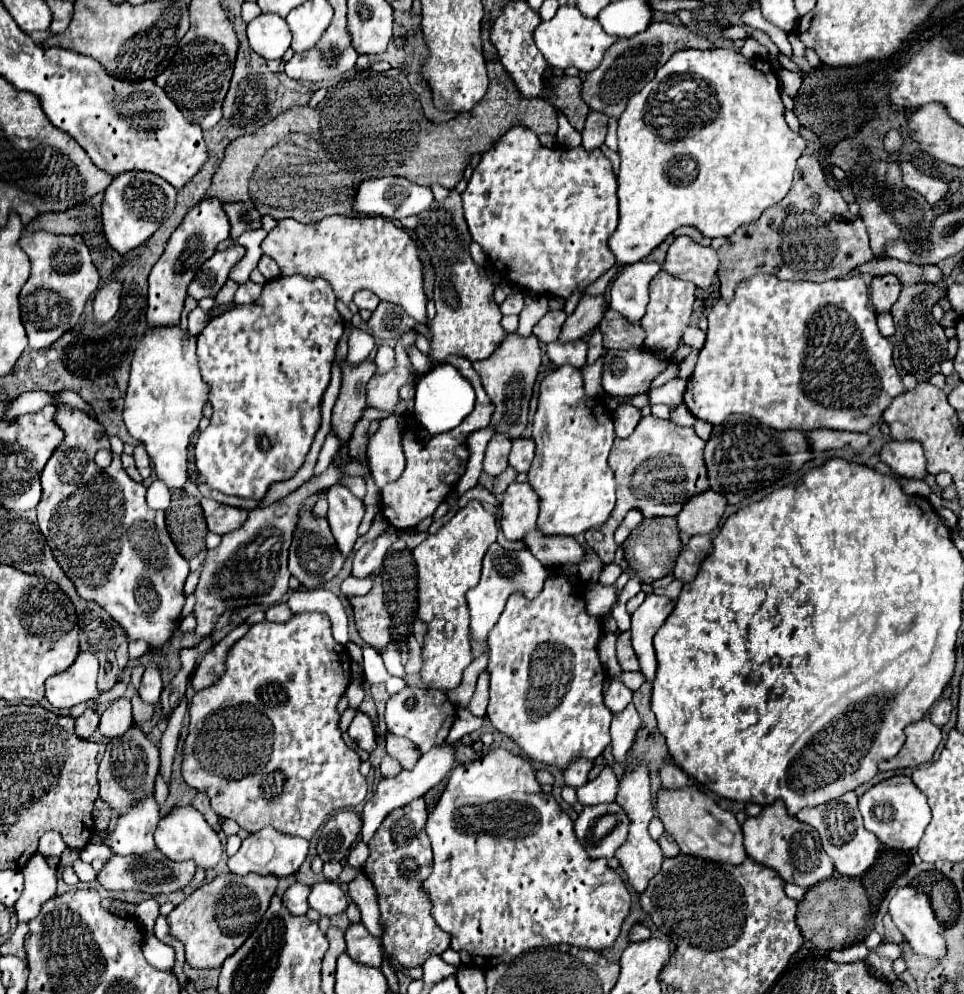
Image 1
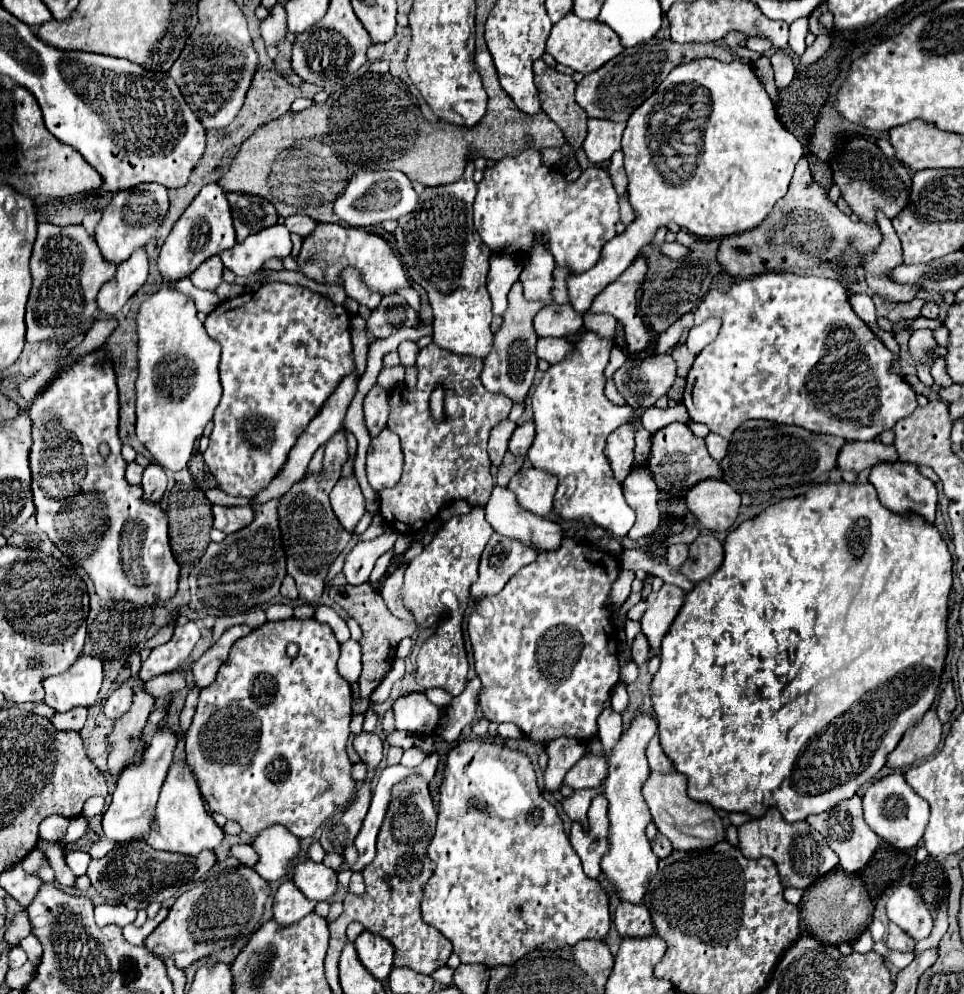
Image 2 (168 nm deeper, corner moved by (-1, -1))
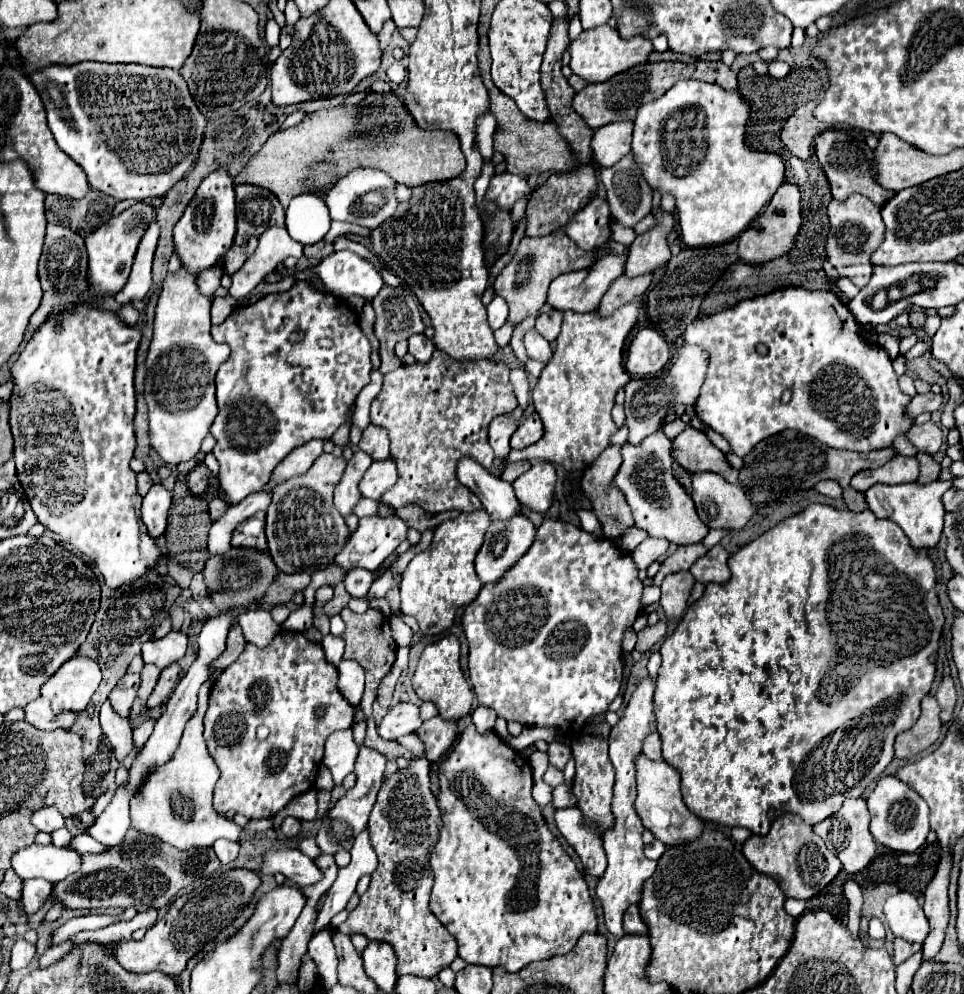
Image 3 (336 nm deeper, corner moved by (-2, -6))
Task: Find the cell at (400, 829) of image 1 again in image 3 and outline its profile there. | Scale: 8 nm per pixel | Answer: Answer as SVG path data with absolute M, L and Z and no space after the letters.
M415 760L409 768L385 778L369 818L371 844L379 856L379 866L371 874L371 884L361 896L359 906L349 912L349 918L339 928L335 928L347 936L363 934L369 940L389 942L399 960L399 976L415 974L433 978L457 956L457 942L447 936L445 926L429 910L429 892L433 886L429 854L439 840L439 828L441 814L429 788L427 760Z

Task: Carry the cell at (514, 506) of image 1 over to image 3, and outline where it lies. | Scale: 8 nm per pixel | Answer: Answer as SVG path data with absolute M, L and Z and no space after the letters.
M535 462L529 472L525 472L513 482L513 488L523 506L527 506L533 512L545 514L551 506L555 490L553 464Z

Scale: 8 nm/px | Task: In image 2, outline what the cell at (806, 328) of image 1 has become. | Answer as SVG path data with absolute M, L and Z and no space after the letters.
M764 273L764 275L754 277L750 281L734 283L730 287L730 291L726 291L726 293L720 293L720 291L712 289L704 297L700 307L694 311L694 325L701 325L702 321L706 321L710 315L722 317L722 329L720 329L718 337L698 353L698 357L696 357L688 377L686 377L684 405L686 405L692 421L708 425L712 433L722 435L724 439L730 439L732 431L736 431L736 427L740 427L740 423L744 423L748 419L766 419L766 421L784 423L784 425L798 425L798 427L804 427L808 431L816 431L816 433L838 435L838 437L852 439L852 441L868 441L868 439L876 439L882 431L892 429L900 419L912 415L912 411L916 409L916 393L912 391L912 387L902 377L888 371L890 363L892 363L892 357L894 357L892 351L854 313L846 289L836 279L804 277L804 275L794 275L794 273Z

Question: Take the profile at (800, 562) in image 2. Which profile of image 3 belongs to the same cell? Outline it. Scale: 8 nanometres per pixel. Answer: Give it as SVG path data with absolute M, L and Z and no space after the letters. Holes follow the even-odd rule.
M809 504L799 514L793 514L777 526L763 532L753 542L739 548L729 558L731 578L723 586L707 584L703 596L687 608L683 620L671 636L661 644L663 664L655 686L655 716L657 732L663 734L663 758L681 774L681 794L685 806L705 822L723 826L745 826L753 834L767 834L771 822L789 812L813 826L835 814L847 798L859 798L865 788L893 760L893 742L899 732L909 730L919 718L919 704L931 692L939 638L945 624L943 608L937 600L937 572L925 548L913 548L909 538L897 524L887 518L873 516L871 510L851 512L837 510L827 504ZM867 656L899 656L893 660L873 660Z

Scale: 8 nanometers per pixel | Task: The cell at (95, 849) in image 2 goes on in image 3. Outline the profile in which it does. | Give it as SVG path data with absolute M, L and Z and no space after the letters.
M77 834L71 842L69 842L71 848L75 848L77 852L81 854L101 854L105 850L109 850L109 846L103 846L101 842L97 842L95 838L91 838L89 834Z

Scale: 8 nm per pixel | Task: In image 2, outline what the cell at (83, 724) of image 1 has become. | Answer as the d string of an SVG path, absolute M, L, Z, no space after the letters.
M76 707L76 709L68 711L68 713L54 713L50 717L50 721L60 731L80 731L84 727L84 723L86 723L86 715L88 715L88 709Z

